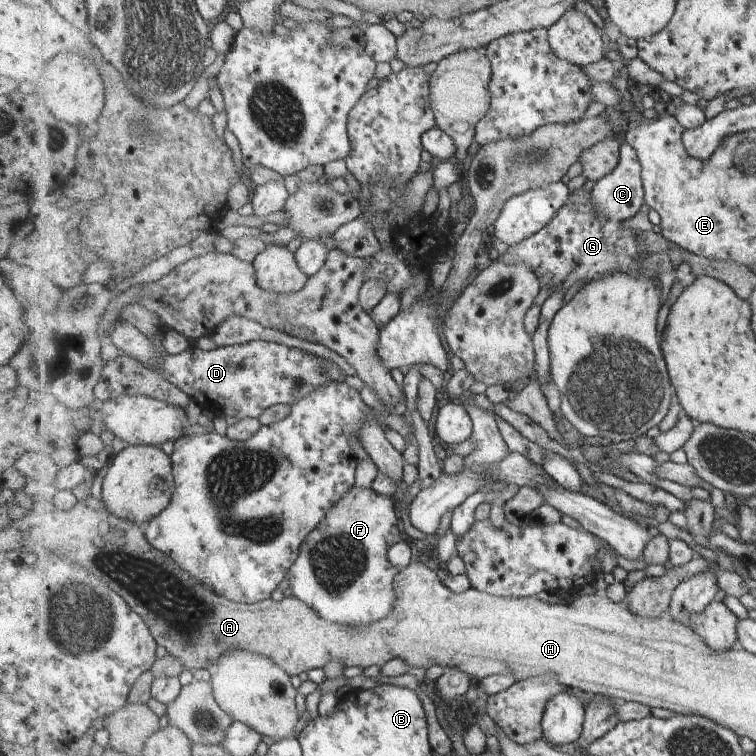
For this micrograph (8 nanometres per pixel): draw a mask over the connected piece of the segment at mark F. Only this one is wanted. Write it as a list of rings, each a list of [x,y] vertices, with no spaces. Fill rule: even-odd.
[[[354,486],[329,510],[323,522],[302,544],[297,562],[290,568],[289,586],[293,596],[301,599],[313,612],[341,624],[373,624],[387,618],[395,604],[394,581],[401,569],[389,558],[389,550],[405,537],[400,526],[399,507],[393,496],[375,493],[371,488]]]

